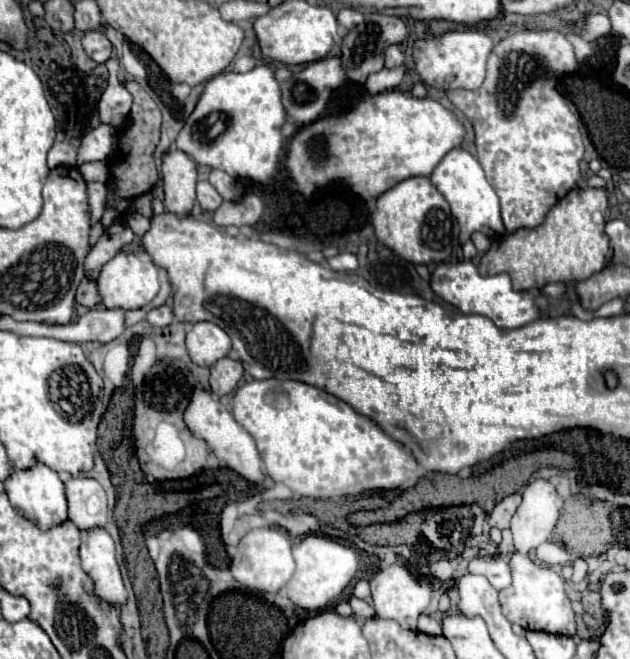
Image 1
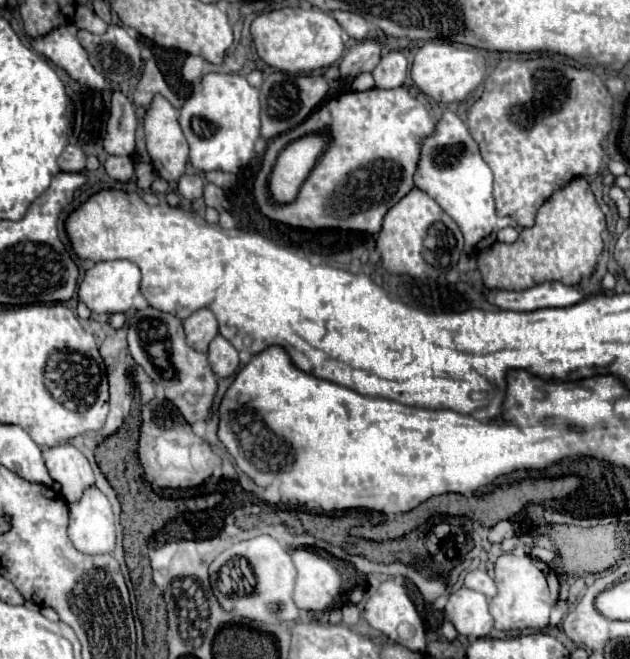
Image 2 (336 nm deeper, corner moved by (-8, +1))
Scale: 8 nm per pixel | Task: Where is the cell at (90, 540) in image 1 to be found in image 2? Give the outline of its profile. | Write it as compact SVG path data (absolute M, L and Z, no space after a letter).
M88 487L78 501L68 503L68 509L68 537L78 551L90 555L114 551L114 513L110 501L100 489Z

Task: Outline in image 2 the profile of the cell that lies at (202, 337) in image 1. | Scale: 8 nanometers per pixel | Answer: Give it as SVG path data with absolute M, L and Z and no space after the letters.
M198 309L184 319L186 341L196 351L206 351L210 341L218 335L218 321L210 309Z

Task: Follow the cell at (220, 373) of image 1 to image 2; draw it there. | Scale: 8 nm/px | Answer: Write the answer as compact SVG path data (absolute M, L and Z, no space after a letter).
M216 335L208 347L208 361L218 377L230 377L238 369L238 351L222 335Z

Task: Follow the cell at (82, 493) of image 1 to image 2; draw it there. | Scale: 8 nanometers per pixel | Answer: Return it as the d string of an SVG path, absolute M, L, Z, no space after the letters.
M72 443L42 447L42 457L50 477L62 485L62 497L66 501L78 501L80 493L94 485L88 459Z

